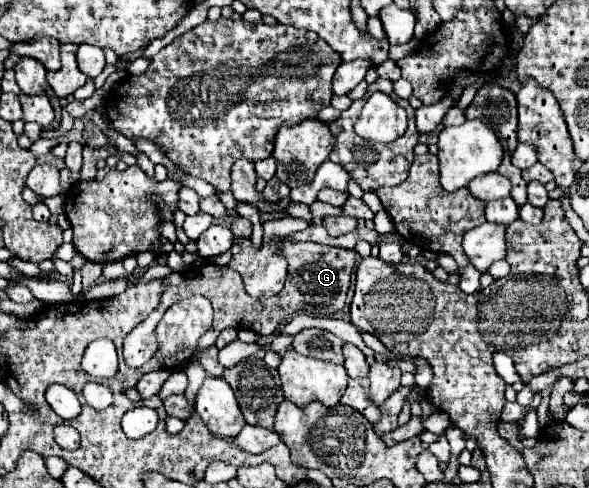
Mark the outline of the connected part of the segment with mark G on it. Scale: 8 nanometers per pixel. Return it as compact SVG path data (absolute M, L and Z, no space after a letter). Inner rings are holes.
M284 242L282 254L288 260L288 278L286 278L282 292L278 292L276 296L270 296L270 298L248 296L244 290L244 284L240 280L240 274L236 270L230 270L228 266L202 264L202 266L192 266L186 272L168 274L166 278L162 278L164 294L160 298L160 306L140 326L136 326L132 332L128 332L124 338L126 364L138 368L154 356L154 352L158 350L154 328L160 318L164 316L164 312L182 298L204 296L212 302L212 308L214 308L214 322L212 322L210 330L200 338L198 348L194 350L190 362L198 362L198 356L202 354L202 350L212 346L224 328L248 328L248 330L268 336L268 334L274 334L278 330L278 326L284 324L286 320L290 320L292 314L296 314L296 312L308 312L310 316L330 316L344 308L352 268L354 268L356 256L358 256L356 250L324 246L324 244L316 244L316 242ZM304 268L306 268L306 292L300 288L300 272L298 272Z

